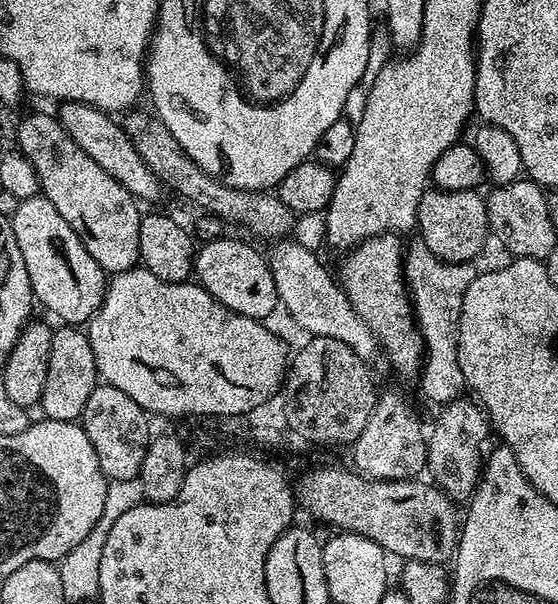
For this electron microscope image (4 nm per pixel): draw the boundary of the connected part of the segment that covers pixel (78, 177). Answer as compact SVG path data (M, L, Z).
M34 112L24 117L18 124L16 148L34 167L41 195L56 206L106 274L127 272L139 263L138 231L142 221L139 201L68 138L57 115Z

